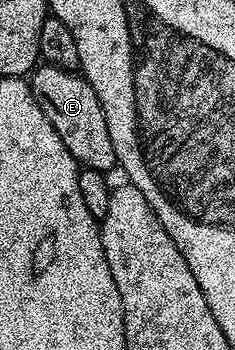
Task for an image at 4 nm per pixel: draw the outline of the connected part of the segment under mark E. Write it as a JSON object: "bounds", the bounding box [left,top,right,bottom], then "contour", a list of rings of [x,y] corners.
{"bounds":[28,65,118,173],"contour":[[[49,65],[35,66],[28,79],[32,89],[32,97],[36,97],[36,105],[44,109],[44,117],[52,121],[52,129],[64,141],[64,149],[72,153],[72,157],[82,167],[110,173],[118,167],[116,149],[112,145],[112,137],[108,137],[108,125],[104,121],[104,109],[96,97],[96,89],[81,74],[65,71]]]}

